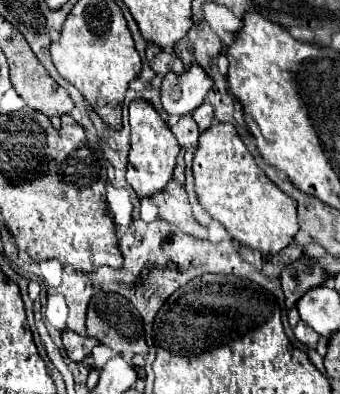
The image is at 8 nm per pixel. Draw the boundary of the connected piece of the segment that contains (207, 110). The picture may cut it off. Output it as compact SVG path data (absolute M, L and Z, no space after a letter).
M202 103L192 115L194 115L200 131L206 131L212 125L212 121L214 121L214 109L212 109L210 103Z

